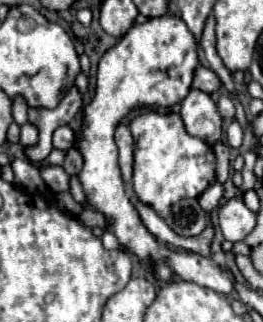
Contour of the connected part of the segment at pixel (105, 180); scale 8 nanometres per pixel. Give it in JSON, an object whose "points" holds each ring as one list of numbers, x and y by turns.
{"points":[[153,17,145,23,135,23,125,37,111,47,99,61,97,69,97,89,91,103,83,109,81,133,75,141,77,149,83,155,83,169,79,171,81,187,87,195,87,201,105,215,107,231,111,231,125,251,131,251,137,259,149,265,165,263,175,271,183,281,195,281,201,287,213,289,217,293,229,293,233,283,225,267,217,265,213,259,203,257,191,251,173,251,163,245,149,229,143,225,133,201,125,193,125,183,117,165,117,145,113,133,123,117,133,109,141,107,173,107,181,103,191,89,193,71,199,65,197,41,187,29,187,25,177,17]]}

